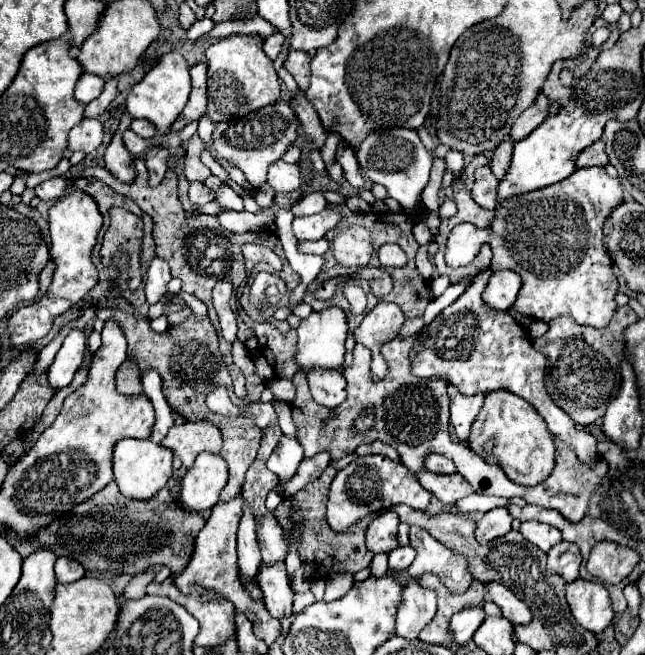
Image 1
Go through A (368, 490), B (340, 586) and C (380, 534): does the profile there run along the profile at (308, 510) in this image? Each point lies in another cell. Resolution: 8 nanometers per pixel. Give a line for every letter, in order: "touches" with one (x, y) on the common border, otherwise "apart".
A: touches (326, 511)
B: touches (343, 573)
C: touches (364, 540)

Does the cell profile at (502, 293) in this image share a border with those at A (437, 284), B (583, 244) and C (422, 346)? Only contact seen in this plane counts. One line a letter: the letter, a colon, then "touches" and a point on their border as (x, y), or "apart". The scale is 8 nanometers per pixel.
A: apart
B: touches (520, 280)
C: touches (485, 302)

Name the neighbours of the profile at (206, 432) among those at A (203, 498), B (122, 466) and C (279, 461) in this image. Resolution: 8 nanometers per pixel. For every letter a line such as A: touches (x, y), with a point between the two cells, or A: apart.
A: touches (199, 453)
B: touches (168, 448)
C: apart

